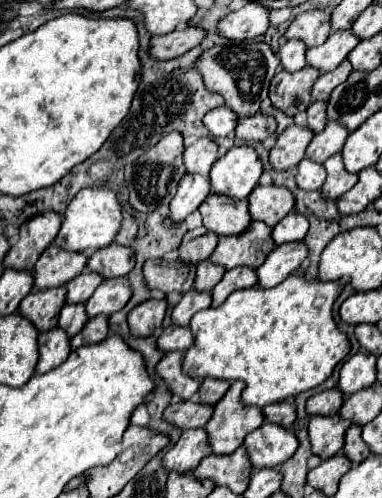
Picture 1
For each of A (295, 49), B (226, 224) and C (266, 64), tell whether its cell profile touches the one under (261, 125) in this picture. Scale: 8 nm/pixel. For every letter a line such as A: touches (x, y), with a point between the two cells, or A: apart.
A: apart
B: apart
C: touches (249, 116)

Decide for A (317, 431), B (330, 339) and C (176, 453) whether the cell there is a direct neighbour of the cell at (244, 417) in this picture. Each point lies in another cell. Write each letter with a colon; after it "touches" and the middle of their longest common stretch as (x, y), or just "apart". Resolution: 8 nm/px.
A: apart
B: touches (240, 395)
C: touches (208, 440)

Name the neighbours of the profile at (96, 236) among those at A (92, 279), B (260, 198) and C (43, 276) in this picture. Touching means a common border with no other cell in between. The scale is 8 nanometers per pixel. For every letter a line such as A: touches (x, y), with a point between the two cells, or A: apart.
A: apart
B: apart
C: touches (69, 250)

